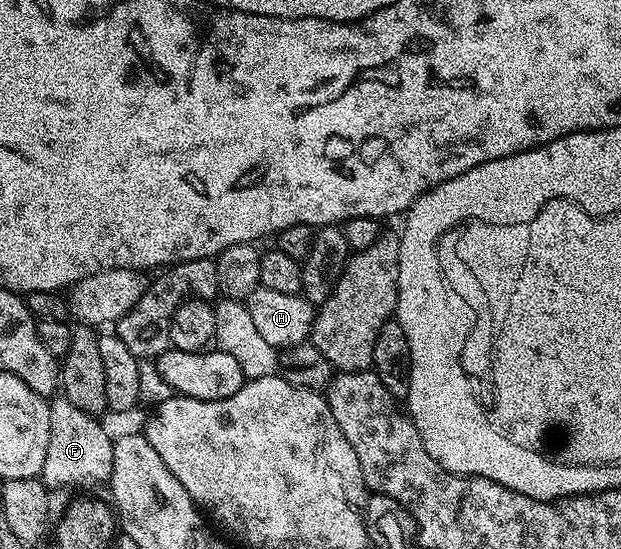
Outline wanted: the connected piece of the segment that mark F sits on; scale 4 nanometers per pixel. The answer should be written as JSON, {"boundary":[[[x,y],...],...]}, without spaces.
{"boundary":[[[56,396],[50,403],[50,442],[45,463],[39,472],[44,485],[62,489],[107,483],[114,468],[113,435],[108,435],[107,428],[98,422],[97,415],[88,414],[67,398]]]}

